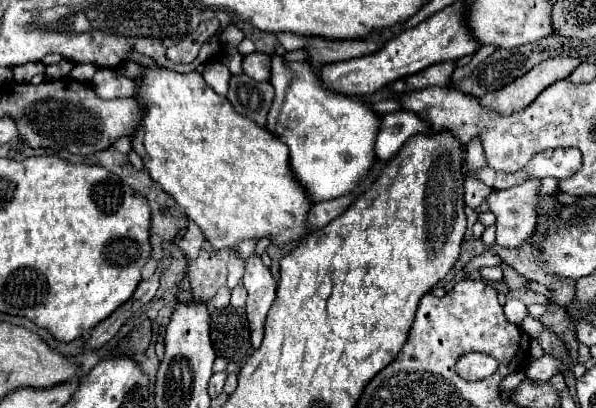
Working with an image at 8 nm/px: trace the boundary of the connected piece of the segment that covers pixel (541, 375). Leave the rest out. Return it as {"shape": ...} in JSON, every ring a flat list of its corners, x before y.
{"shape":[[545,353,541,358,534,360,529,368,529,376,535,376,535,380,549,380,553,374,561,372,561,366,561,358]]}

